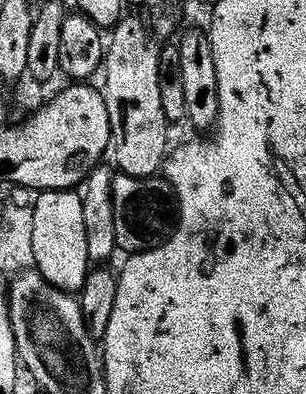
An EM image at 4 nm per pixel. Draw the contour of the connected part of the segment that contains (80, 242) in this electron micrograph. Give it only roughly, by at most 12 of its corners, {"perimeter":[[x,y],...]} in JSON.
{"perimeter":[[81,195],[35,198],[37,273],[79,293],[92,266]]}

